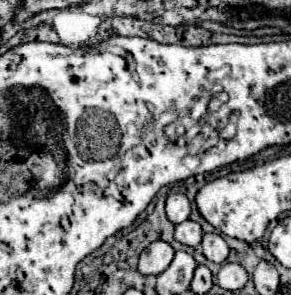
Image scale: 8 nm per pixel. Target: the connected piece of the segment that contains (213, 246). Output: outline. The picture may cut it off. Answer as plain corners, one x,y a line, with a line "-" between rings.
203,234
203,242
201,242
201,252
205,254
205,258
209,262
225,262
225,258
229,256
229,246
223,240
221,234

